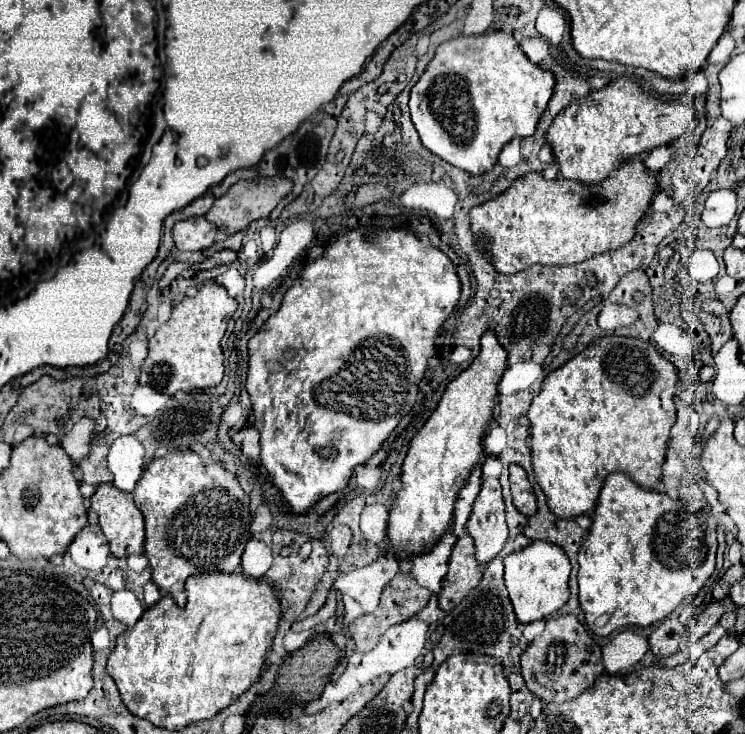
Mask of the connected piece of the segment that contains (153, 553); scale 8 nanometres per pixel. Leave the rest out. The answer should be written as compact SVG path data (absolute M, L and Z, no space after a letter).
M192 450L166 452L144 470L134 490L134 504L146 520L144 554L152 568L152 582L170 592L180 608L186 606L184 582L190 576L240 572L240 556L250 540L248 496L222 464L204 464Z

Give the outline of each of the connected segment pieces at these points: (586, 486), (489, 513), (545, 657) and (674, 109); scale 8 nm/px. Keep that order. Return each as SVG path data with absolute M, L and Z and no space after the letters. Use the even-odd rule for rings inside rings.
M604 336L594 340L584 352L580 352L578 356L574 356L572 360L568 360L564 366L556 368L554 372L550 372L544 382L542 382L542 390L540 394L534 396L532 406L528 410L528 418L532 424L532 468L536 474L538 484L542 486L546 498L548 498L548 506L550 510L558 516L558 518L576 518L580 514L590 514L596 506L600 488L604 484L604 478L612 472L624 472L628 474L636 484L640 484L646 490L652 490L660 476L662 476L662 462L666 458L666 448L668 448L668 440L670 440L670 428L676 422L676 406L674 406L674 396L676 396L676 382L678 382L678 370L672 362L668 362L656 348L654 344L650 344L648 340L640 340L640 338L630 338L630 336Z
M486 478L480 494L474 500L474 508L466 522L466 530L476 544L476 560L488 564L504 546L508 538L504 498L500 478Z
M576 614L550 618L544 632L530 642L520 660L528 690L546 702L564 702L578 696L594 684L596 676L604 672L600 648L590 638Z
M618 78L604 86L602 90L594 90L582 100L572 102L568 108L564 108L552 122L552 126L546 132L546 144L552 148L552 154L560 166L560 174L568 180L582 180L582 182L602 182L610 172L614 172L622 162L628 158L650 152L658 146L666 146L680 138L688 128L694 126L696 114L692 102L686 100L686 106L682 102L662 102L654 96L648 96L640 90L638 84L634 84L630 78Z

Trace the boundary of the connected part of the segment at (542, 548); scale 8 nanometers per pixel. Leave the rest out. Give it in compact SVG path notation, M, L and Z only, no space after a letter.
M534 540L520 552L512 552L504 558L504 580L514 604L518 622L528 624L542 620L558 612L568 602L568 578L570 578L570 560L564 556L562 548L548 544L546 540Z

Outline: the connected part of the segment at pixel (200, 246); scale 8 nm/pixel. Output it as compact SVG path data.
M192 216L188 220L176 222L172 228L174 244L182 252L196 252L210 248L216 240L218 228L206 220L206 216Z

